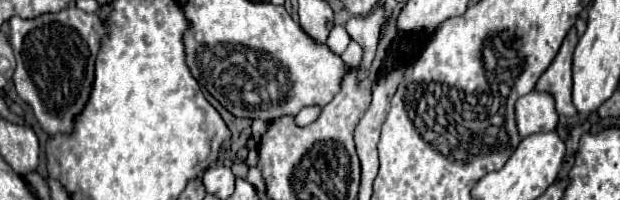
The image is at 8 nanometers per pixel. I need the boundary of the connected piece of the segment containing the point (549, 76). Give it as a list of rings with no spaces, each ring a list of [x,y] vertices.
[[[571,28],[555,56],[555,60],[551,62],[551,66],[541,74],[541,78],[537,80],[537,90],[539,92],[549,92],[553,94],[555,102],[557,102],[557,114],[561,116],[575,116],[577,108],[571,102],[571,60],[573,60],[573,50],[577,46],[577,32],[575,28]]]

